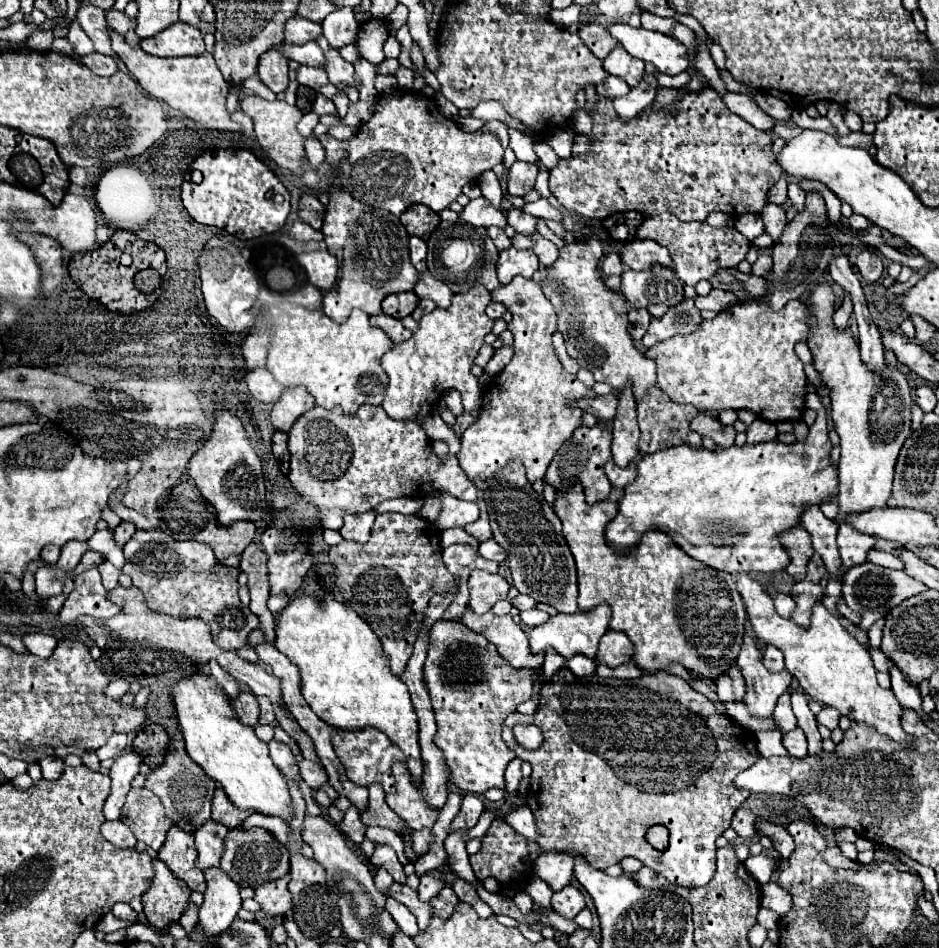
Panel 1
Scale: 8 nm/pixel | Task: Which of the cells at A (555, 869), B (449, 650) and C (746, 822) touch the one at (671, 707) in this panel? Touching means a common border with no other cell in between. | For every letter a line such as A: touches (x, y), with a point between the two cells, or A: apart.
A: touches (560, 851)
B: touches (503, 738)
C: touches (733, 815)

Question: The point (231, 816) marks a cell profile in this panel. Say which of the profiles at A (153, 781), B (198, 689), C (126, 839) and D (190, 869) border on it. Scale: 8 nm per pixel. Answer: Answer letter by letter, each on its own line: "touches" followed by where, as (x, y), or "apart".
A: touches (210, 802)
B: touches (231, 800)
C: apart
D: apart

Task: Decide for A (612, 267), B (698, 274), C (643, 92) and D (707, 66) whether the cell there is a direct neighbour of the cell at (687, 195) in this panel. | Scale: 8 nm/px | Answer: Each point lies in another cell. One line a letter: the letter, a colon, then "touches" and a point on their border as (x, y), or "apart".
A: apart
B: touches (676, 217)
C: touches (621, 118)
D: touches (715, 90)

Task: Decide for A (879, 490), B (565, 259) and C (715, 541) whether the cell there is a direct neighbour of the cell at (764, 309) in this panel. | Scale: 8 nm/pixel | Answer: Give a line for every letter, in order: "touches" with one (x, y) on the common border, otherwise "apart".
A: touches (809, 320)
B: touches (655, 365)
C: touches (805, 400)

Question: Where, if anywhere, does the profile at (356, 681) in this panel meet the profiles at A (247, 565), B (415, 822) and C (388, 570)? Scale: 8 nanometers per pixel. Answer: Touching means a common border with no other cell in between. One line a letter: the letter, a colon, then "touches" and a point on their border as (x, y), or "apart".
A: touches (274, 629)
B: touches (410, 776)
C: touches (375, 635)

